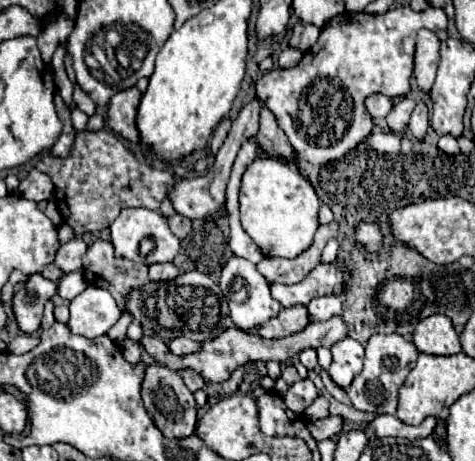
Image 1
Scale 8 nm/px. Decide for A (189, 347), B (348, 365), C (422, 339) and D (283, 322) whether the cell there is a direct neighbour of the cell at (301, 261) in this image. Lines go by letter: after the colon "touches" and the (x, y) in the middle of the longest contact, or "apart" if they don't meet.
A: apart
B: apart
C: apart
D: apart

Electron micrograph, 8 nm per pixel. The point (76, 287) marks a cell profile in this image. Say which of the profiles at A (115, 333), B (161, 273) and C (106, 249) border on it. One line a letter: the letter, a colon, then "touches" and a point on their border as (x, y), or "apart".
A: apart
B: apart
C: touches (84, 277)

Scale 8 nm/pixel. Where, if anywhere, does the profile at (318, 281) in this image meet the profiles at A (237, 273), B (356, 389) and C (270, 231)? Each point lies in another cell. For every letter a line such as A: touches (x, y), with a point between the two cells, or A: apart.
A: touches (273, 297)
B: apart
C: apart

